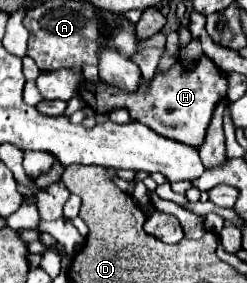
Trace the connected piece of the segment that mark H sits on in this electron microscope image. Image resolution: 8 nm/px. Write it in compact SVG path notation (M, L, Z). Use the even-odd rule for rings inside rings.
M202 56L188 68L178 60L168 72L156 72L150 82L142 78L136 92L124 92L102 80L94 82L84 80L78 86L78 96L96 114L110 114L116 108L126 108L132 120L142 122L156 134L198 148L202 144L202 138L206 136L206 126L210 124L214 106L222 98L226 98L226 90L228 90L228 76L208 56Z

